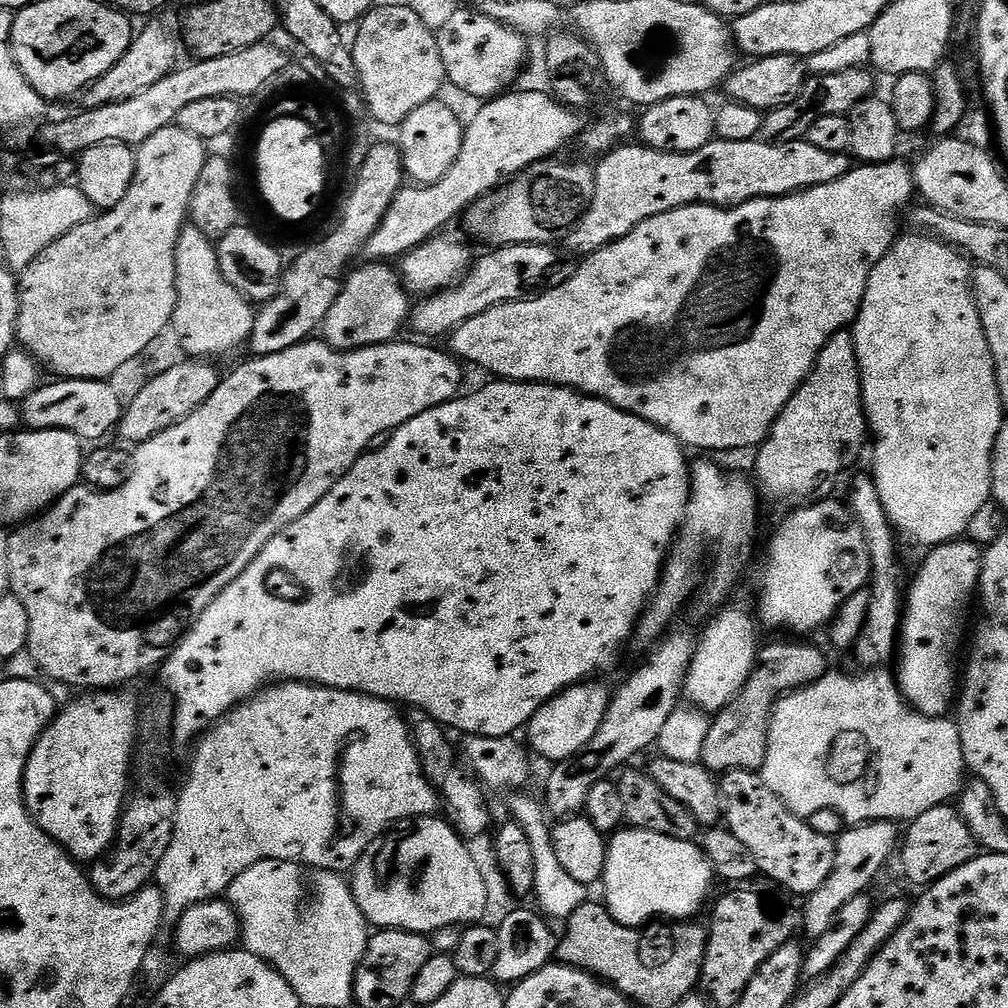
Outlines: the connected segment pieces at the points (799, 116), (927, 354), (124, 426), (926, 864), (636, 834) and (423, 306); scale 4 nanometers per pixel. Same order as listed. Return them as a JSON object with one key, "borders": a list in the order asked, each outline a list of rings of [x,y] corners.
{"borders":[[[[859,67],[825,76],[813,75],[805,80],[802,94],[798,94],[798,98],[794,98],[794,102],[781,108],[773,108],[764,116],[758,139],[764,144],[785,144],[803,140],[807,137],[810,126],[814,126],[814,122],[818,122],[818,118],[826,118],[826,114],[847,116],[854,106],[858,106],[858,102],[869,99],[873,95],[873,73],[866,71],[868,70]]],[[[911,234],[912,236],[901,235],[893,244],[892,249],[882,258],[882,262],[878,262],[878,266],[874,266],[874,270],[870,274],[870,282],[866,286],[866,294],[862,298],[862,306],[860,312],[856,315],[856,322],[851,329],[852,341],[856,347],[856,361],[858,362],[858,370],[860,371],[860,386],[864,390],[864,419],[868,422],[871,439],[876,439],[876,449],[872,452],[872,469],[870,475],[876,481],[876,489],[878,490],[878,498],[882,498],[882,506],[886,506],[886,510],[892,517],[892,523],[897,533],[909,536],[912,540],[917,540],[920,544],[928,544],[927,546],[935,546],[937,544],[948,544],[952,540],[959,540],[965,535],[964,532],[972,524],[972,519],[983,510],[992,500],[992,451],[994,450],[994,442],[998,438],[998,430],[1006,422],[1006,410],[1000,401],[998,394],[998,382],[996,381],[996,371],[994,370],[994,358],[990,354],[990,346],[986,342],[986,330],[982,326],[982,318],[976,309],[976,297],[972,295],[972,273],[973,265],[963,252],[958,252],[954,248],[940,240],[933,240],[931,236],[923,234]]],[[[196,358],[181,359],[181,364],[172,364],[165,372],[160,372],[153,378],[149,384],[144,384],[136,392],[136,397],[132,401],[127,401],[126,407],[123,409],[118,425],[118,433],[129,445],[135,446],[146,442],[150,438],[154,438],[158,434],[162,434],[162,430],[170,430],[170,426],[174,426],[178,422],[182,422],[182,418],[186,418],[190,414],[194,414],[194,410],[198,406],[202,406],[202,402],[206,402],[206,398],[210,398],[210,394],[214,394],[214,390],[219,386],[222,376],[211,368],[211,363],[201,362]]],[[[948,804],[934,806],[934,810],[926,810],[918,818],[907,825],[908,833],[903,833],[898,844],[898,860],[904,876],[912,884],[927,886],[938,882],[946,874],[958,870],[958,866],[966,866],[978,855],[978,845],[974,834],[960,816],[955,807]]],[[[628,826],[617,831],[607,841],[607,846],[606,866],[602,877],[602,885],[604,884],[602,900],[608,913],[625,928],[638,928],[657,918],[684,922],[695,917],[692,915],[703,906],[704,899],[712,888],[714,875],[711,862],[707,860],[704,849],[699,843],[691,840],[675,840],[657,832],[647,832],[641,828]]],[[[506,244],[485,251],[488,252],[485,256],[477,255],[470,271],[460,283],[423,297],[417,303],[420,305],[411,309],[410,328],[412,324],[420,338],[447,337],[458,326],[462,326],[462,322],[494,306],[532,300],[562,286],[562,282],[572,277],[574,264],[563,251],[560,253],[556,250],[551,244]]]]}

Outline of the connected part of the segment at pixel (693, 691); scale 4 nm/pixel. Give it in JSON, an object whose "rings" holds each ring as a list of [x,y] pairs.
{"rings":[[[740,604],[724,608],[704,628],[704,637],[699,637],[692,661],[688,667],[688,677],[684,683],[683,699],[691,707],[705,714],[721,712],[746,686],[750,674],[756,669],[758,643],[756,644],[758,620]]]}

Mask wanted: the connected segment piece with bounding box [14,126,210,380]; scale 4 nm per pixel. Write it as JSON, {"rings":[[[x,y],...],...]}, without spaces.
{"rings":[[[179,126],[158,130],[158,134],[146,138],[146,142],[142,142],[135,149],[136,173],[134,174],[134,182],[130,182],[130,190],[126,190],[126,198],[122,198],[122,202],[118,202],[118,206],[107,209],[103,214],[97,215],[84,224],[79,224],[64,236],[57,236],[35,260],[25,267],[28,269],[25,270],[24,276],[22,272],[19,277],[22,293],[20,325],[14,329],[14,332],[19,343],[41,365],[49,364],[56,371],[57,377],[69,380],[108,380],[119,368],[124,368],[131,360],[138,359],[164,331],[166,333],[169,331],[176,305],[176,247],[178,246],[180,229],[185,227],[186,221],[189,219],[188,204],[192,201],[192,191],[198,182],[198,174],[202,174],[202,166],[206,166],[210,155],[209,149],[204,148],[207,148],[205,141],[194,138],[194,134],[182,130]]]}

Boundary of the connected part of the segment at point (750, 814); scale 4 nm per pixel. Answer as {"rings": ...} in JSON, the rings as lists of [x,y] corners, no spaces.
{"rings":[[[741,768],[723,773],[719,777],[720,803],[722,805],[722,820],[727,829],[735,835],[746,850],[750,852],[759,871],[769,876],[776,884],[781,884],[788,892],[797,892],[800,898],[806,898],[814,890],[818,890],[830,878],[834,870],[836,857],[836,842],[830,835],[811,828],[807,819],[796,816],[782,803],[773,792],[762,782],[755,771],[747,772]]]}

